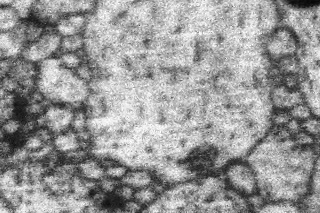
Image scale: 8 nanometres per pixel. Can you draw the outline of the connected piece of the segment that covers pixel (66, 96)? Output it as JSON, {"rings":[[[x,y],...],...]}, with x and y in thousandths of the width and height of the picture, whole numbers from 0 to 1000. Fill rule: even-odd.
{"rings":[[[181,258],[113,300],[109,404],[134,446],[141,488],[209,488],[234,521],[263,502],[278,446],[275,376],[247,362],[234,324],[209,319]]]}

